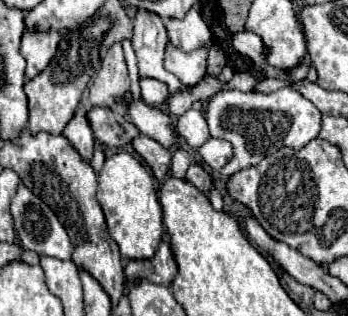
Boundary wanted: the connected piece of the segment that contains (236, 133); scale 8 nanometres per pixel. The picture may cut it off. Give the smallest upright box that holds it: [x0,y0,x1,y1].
[207,87,321,177]

